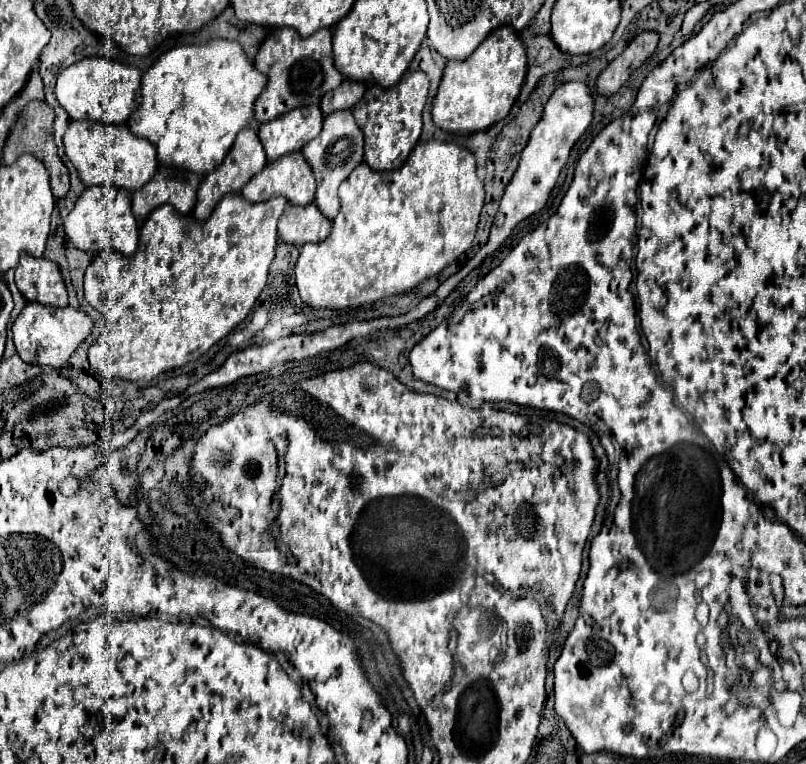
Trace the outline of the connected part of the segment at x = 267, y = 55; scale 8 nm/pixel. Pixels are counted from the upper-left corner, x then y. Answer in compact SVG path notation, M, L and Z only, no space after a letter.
M279 27L269 33L269 37L259 47L259 53L255 57L255 67L267 77L265 89L257 97L255 105L255 121L267 123L295 107L301 105L319 105L321 97L335 87L341 85L343 75L333 65L331 55L331 31L315 31L309 39L301 39L295 29L291 27Z

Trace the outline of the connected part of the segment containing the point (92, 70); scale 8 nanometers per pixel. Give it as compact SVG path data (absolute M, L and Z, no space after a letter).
M87 57L57 75L55 97L65 109L69 119L91 119L103 123L127 123L135 111L135 97L141 83L141 71L137 67L113 63L101 57Z

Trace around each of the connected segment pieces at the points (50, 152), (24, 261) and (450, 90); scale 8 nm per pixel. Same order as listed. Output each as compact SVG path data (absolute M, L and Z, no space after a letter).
M37 101L37 103L29 103L25 107L25 111L21 111L19 119L15 121L9 137L7 137L7 143L5 143L5 149L3 149L3 159L5 159L5 165L11 165L15 163L23 153L33 153L33 157L37 157L49 171L51 175L51 191L55 195L55 199L63 199L69 191L69 173L67 173L67 167L61 163L59 155L57 155L57 147L55 147L55 141L53 141L53 109L45 103L45 101Z
M21 253L15 269L15 283L27 301L49 307L67 307L67 289L61 271L49 259Z
M513 27L493 31L465 61L449 61L433 99L433 123L443 131L477 133L507 117L527 73L525 45Z

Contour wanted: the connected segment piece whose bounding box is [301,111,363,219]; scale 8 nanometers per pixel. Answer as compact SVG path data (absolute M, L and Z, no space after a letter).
M337 111L337 115L329 115L323 119L323 129L317 139L309 141L301 153L309 161L315 179L317 179L317 193L315 193L315 205L321 209L321 213L327 219L333 219L339 211L339 195L337 189L343 179L349 177L349 173L363 161L363 135L351 115L351 111Z

